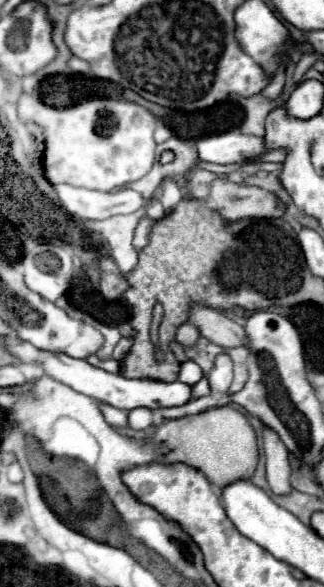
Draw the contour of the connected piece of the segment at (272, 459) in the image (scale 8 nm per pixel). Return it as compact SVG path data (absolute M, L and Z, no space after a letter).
M267 428L263 432L263 444L267 456L267 482L271 492L277 496L291 494L291 462L287 448L283 442L279 442L279 436L271 434Z

